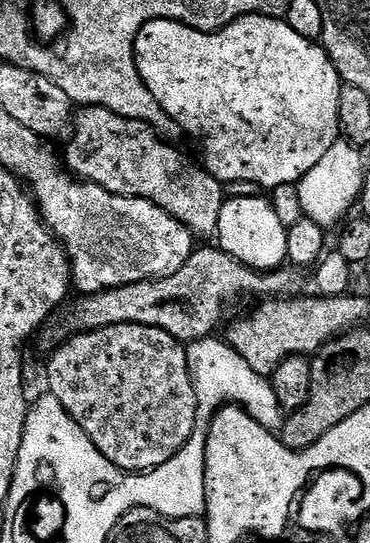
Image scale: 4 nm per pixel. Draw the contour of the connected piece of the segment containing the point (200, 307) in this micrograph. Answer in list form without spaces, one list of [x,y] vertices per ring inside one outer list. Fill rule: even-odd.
[[[216,245],[205,246],[194,249],[193,254],[175,272],[166,278],[155,278],[143,280],[135,284],[120,286],[114,290],[102,290],[100,294],[86,294],[78,297],[78,302],[69,310],[65,322],[70,326],[70,331],[84,332],[86,330],[98,330],[99,328],[111,328],[115,324],[143,324],[151,328],[159,328],[167,331],[172,338],[176,338],[182,344],[197,342],[201,338],[208,338],[218,333],[221,321],[225,313],[240,300],[244,294],[265,294],[266,299],[291,298],[302,293],[305,286],[305,278],[300,274],[302,271],[297,268],[278,268],[268,272],[264,270],[253,270],[250,266],[244,266],[239,260],[226,254],[224,249]]]

